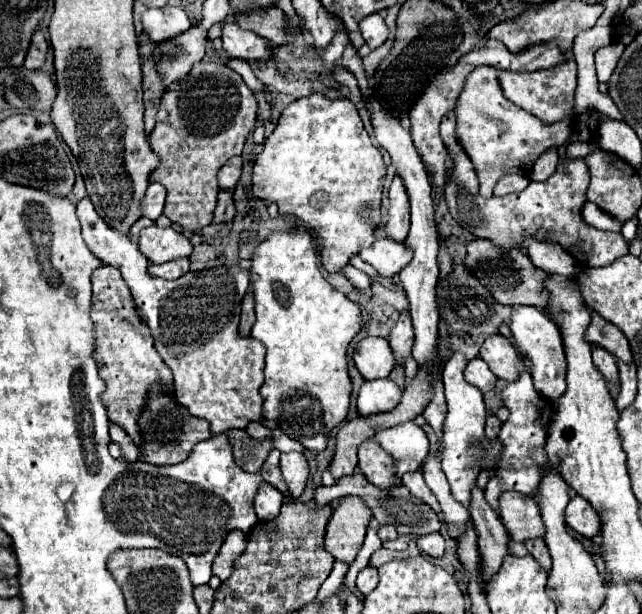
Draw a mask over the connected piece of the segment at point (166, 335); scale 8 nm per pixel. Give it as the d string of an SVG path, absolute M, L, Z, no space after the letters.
M89 198L77 202L77 218L83 228L83 238L89 250L101 258L105 264L115 266L121 270L137 308L141 308L141 316L155 338L155 348L163 362L171 368L175 380L175 398L183 404L193 416L205 418L215 434L225 432L229 428L245 428L251 420L261 420L261 394L259 388L263 384L263 354L259 358L259 346L253 338L241 338L237 334L239 314L241 314L241 300L249 286L249 272L239 266L219 266L201 272L187 272L177 280L163 280L153 278L147 272L147 260L139 252L137 244L131 242L129 236L117 232L103 218L95 212Z

